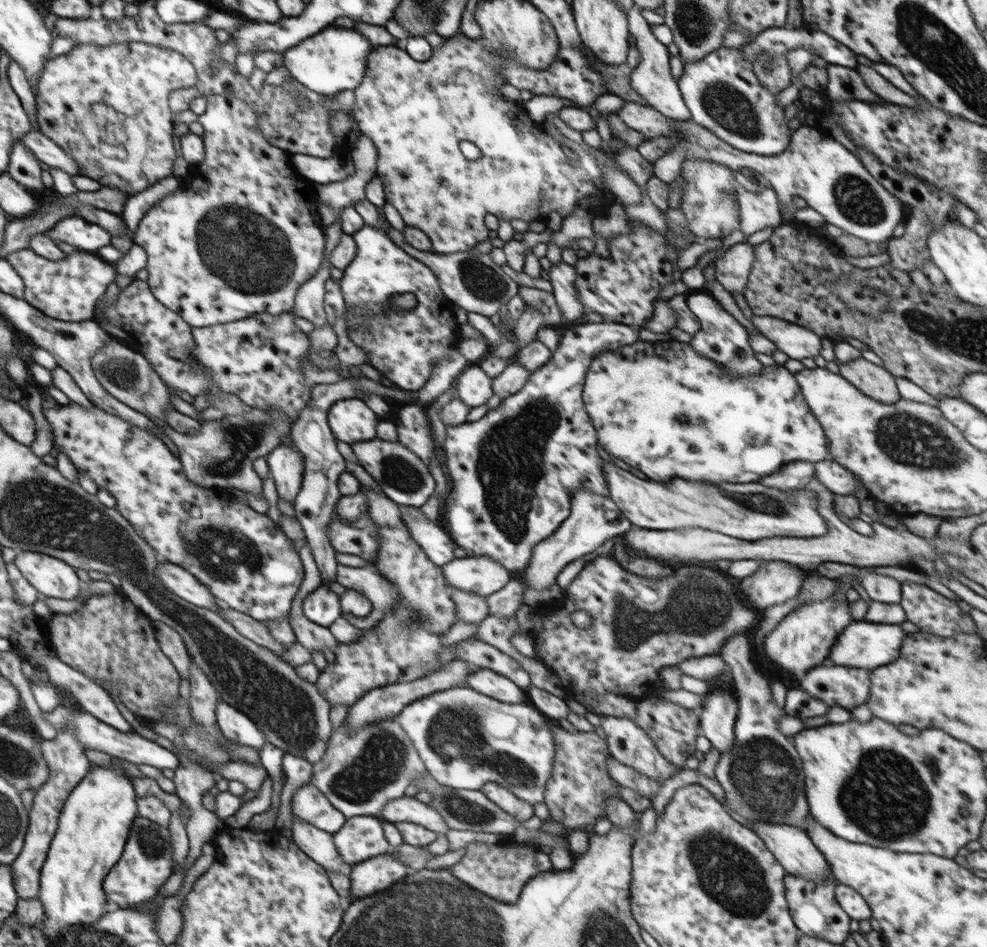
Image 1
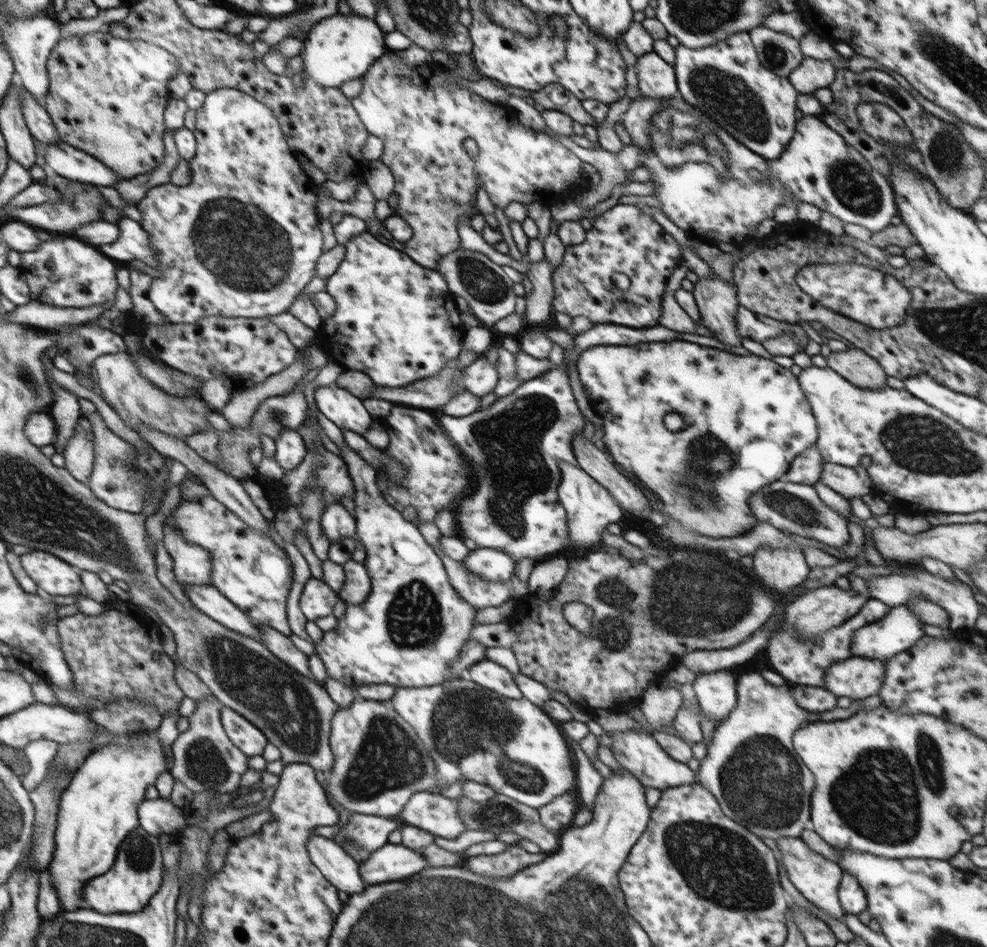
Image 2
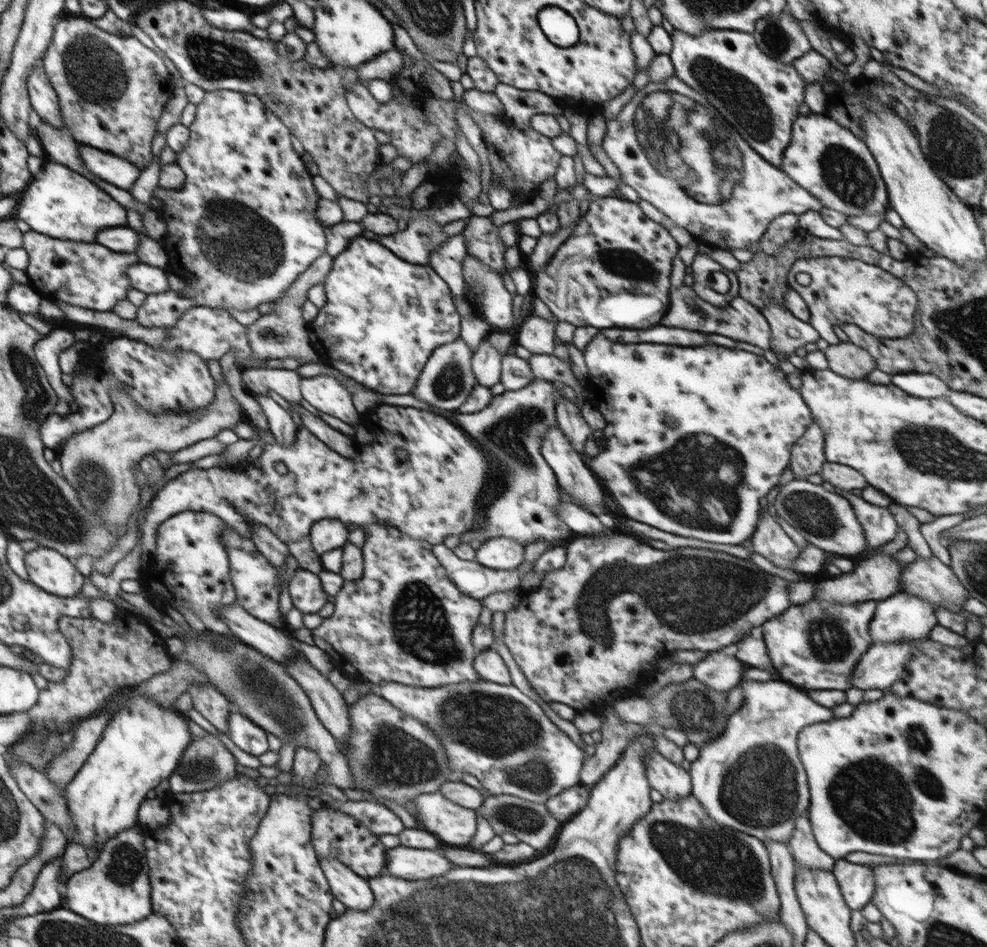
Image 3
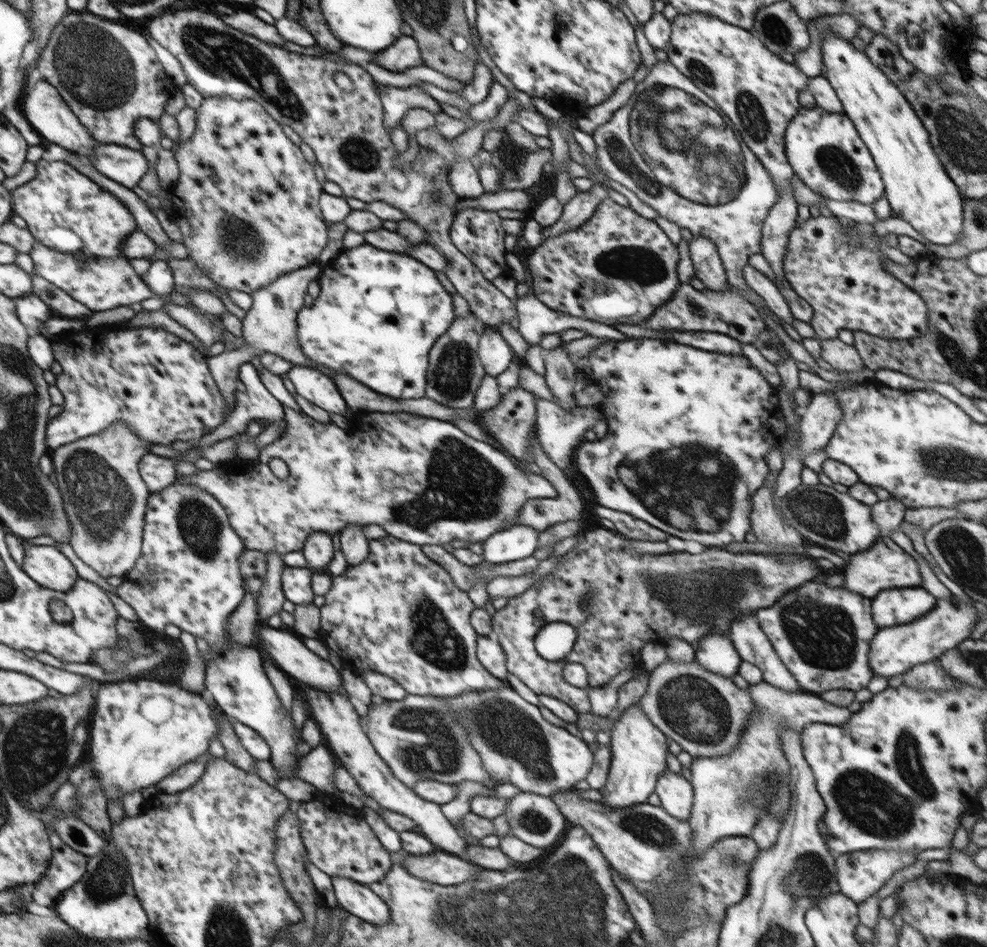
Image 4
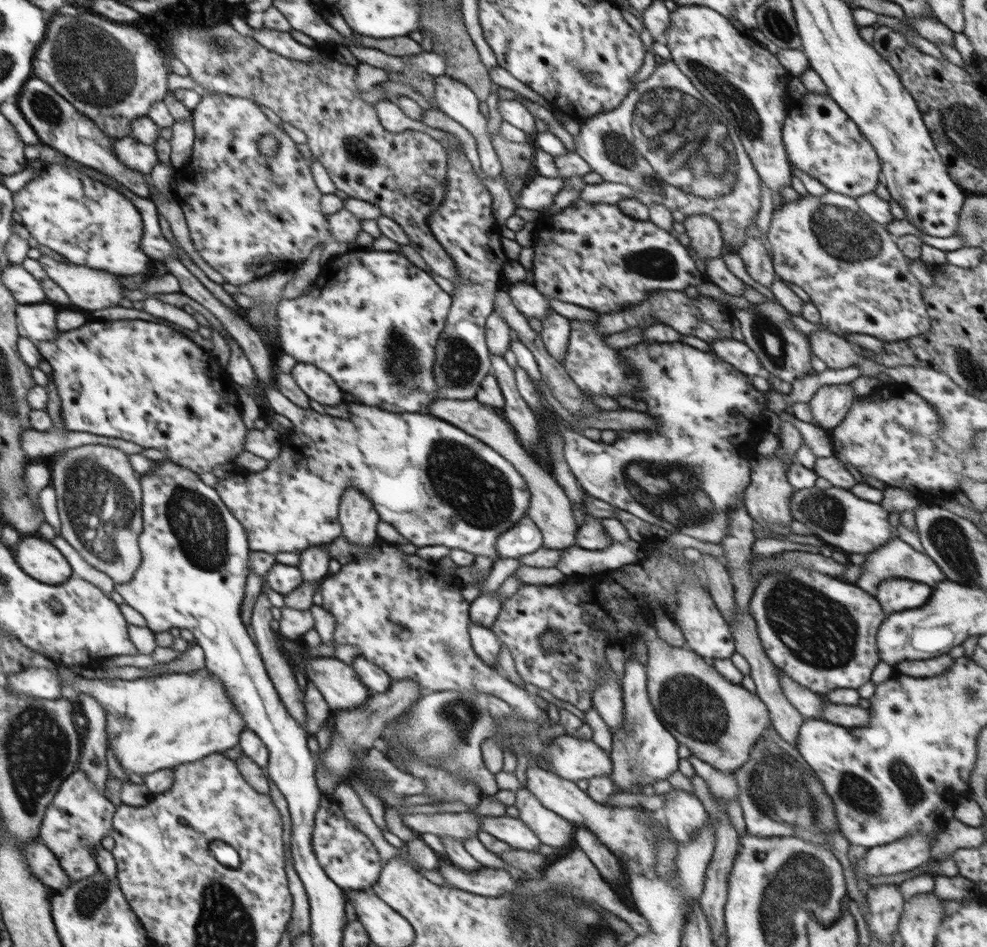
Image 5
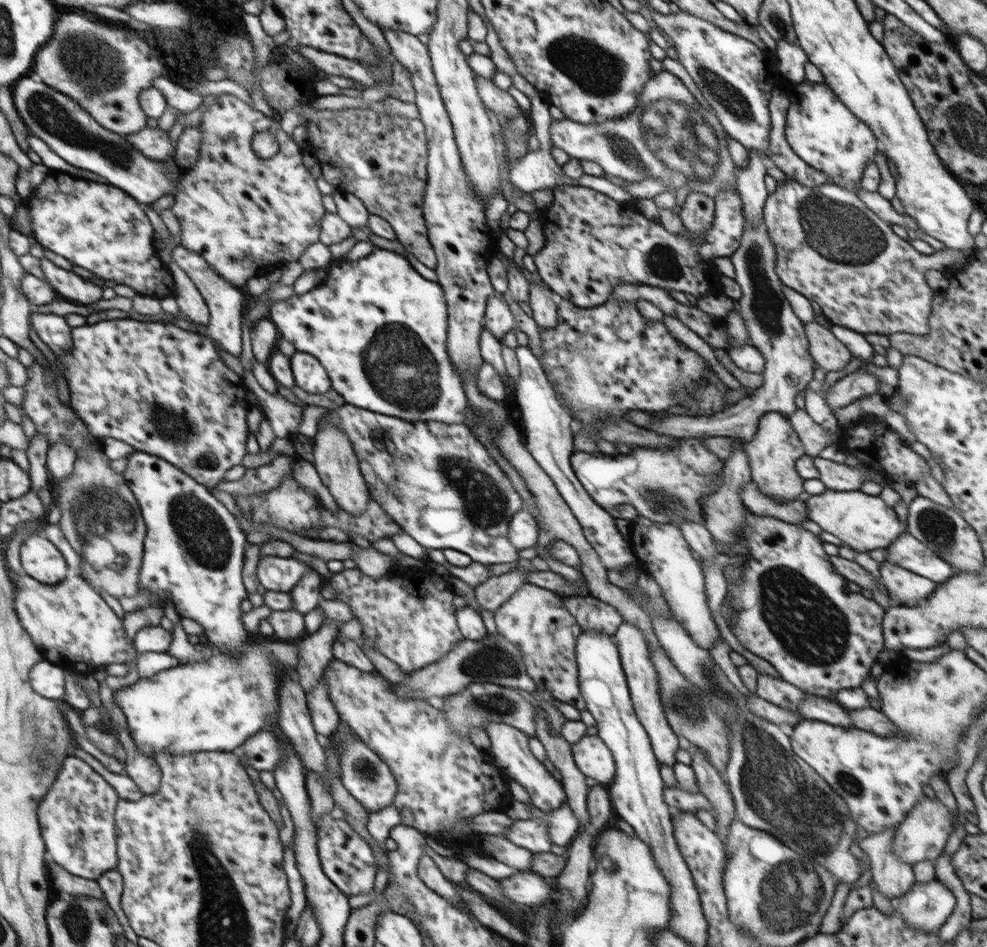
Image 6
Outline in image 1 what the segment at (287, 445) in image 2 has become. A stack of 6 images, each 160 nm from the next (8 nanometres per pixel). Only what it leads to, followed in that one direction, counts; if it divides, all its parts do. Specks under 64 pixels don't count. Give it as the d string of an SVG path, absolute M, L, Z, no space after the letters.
M280 444L265 457L279 498L293 504L303 481L304 456L296 448Z

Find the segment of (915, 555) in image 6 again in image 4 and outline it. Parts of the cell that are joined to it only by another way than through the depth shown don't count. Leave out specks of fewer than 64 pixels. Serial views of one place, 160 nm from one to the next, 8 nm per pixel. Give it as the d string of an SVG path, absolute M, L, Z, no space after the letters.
M880 535L874 545L866 551L851 556L848 566L841 571L844 575L844 588L870 598L887 589L902 589L921 585L921 574L916 559L912 558L891 540Z

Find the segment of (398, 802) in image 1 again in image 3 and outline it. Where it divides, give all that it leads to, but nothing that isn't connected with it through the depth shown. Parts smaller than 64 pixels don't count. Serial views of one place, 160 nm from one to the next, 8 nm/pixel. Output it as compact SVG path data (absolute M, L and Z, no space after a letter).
M440 791L413 798L420 817L419 827L438 836L451 846L467 847L477 831L475 810L460 806Z

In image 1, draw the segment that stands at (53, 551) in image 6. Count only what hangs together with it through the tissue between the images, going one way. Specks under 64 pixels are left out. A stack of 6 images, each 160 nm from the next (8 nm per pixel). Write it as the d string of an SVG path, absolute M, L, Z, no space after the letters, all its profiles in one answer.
M20 551L14 564L22 577L43 596L61 600L72 600L79 596L83 582L78 578L76 569L58 558Z

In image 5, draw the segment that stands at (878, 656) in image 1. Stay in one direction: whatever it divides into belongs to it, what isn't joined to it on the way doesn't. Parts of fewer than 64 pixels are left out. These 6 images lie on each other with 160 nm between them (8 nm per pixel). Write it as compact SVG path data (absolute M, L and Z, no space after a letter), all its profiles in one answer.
M907 579L886 580L877 588L878 594L875 598L886 616L922 607L930 599L933 591L933 586Z

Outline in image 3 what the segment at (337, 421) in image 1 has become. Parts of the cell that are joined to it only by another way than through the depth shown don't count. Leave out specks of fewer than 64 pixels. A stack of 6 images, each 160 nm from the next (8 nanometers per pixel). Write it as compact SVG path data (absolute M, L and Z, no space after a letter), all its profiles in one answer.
M328 375L301 378L301 393L304 400L324 414L330 414L349 425L357 425L362 416L355 407L351 392Z

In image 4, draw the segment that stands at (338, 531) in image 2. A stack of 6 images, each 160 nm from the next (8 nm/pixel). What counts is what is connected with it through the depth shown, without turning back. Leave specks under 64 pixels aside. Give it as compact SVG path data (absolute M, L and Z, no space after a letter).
M320 532L307 536L304 547L300 551L308 562L308 567L306 567L308 570L314 573L326 572L335 554L332 538L333 536Z

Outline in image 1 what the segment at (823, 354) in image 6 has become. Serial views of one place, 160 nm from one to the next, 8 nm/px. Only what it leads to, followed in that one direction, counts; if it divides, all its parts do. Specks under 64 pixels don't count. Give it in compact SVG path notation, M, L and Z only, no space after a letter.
M861 356L846 363L838 363L838 366L840 375L866 396L884 404L893 404L901 399L895 376L884 367L872 364Z

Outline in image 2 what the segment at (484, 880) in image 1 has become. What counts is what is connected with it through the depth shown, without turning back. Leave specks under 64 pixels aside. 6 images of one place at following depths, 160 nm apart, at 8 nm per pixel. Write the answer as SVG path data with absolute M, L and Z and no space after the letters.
M514 844L500 854L467 857L463 866L480 876L500 880L514 876L527 866L542 862L547 855L544 851L532 854Z

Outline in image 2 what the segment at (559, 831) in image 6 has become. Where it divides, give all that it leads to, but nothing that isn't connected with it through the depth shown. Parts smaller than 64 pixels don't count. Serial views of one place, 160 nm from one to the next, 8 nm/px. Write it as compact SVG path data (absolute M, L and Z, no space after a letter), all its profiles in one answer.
M466 795L457 798L460 819L464 821L467 830L483 830L499 835L500 833L516 833L522 839L528 839L541 847L547 854L554 853L559 848L559 840L554 832L550 832L540 821L536 808L526 806L510 797L497 797L482 802L474 802Z

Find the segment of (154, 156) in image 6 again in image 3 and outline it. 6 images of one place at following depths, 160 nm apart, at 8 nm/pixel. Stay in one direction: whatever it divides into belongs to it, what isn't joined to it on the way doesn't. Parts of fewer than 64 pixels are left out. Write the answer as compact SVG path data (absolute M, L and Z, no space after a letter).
M79 144L78 154L90 174L122 190L130 190L141 172L129 160L92 146Z

